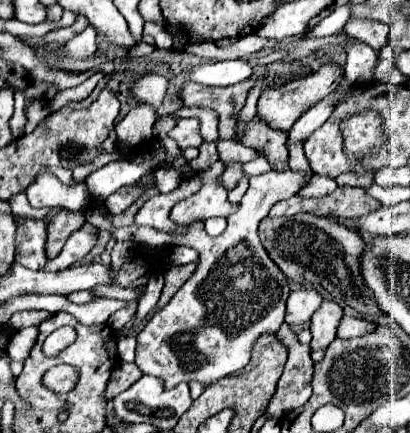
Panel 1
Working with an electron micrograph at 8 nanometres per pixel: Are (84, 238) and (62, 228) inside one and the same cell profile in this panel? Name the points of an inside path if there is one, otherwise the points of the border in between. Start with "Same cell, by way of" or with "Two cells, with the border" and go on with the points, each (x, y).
Two cells, with the border (49, 259), (55, 258), (66, 245), (68, 238), (74, 232), (80, 230), (86, 222)

